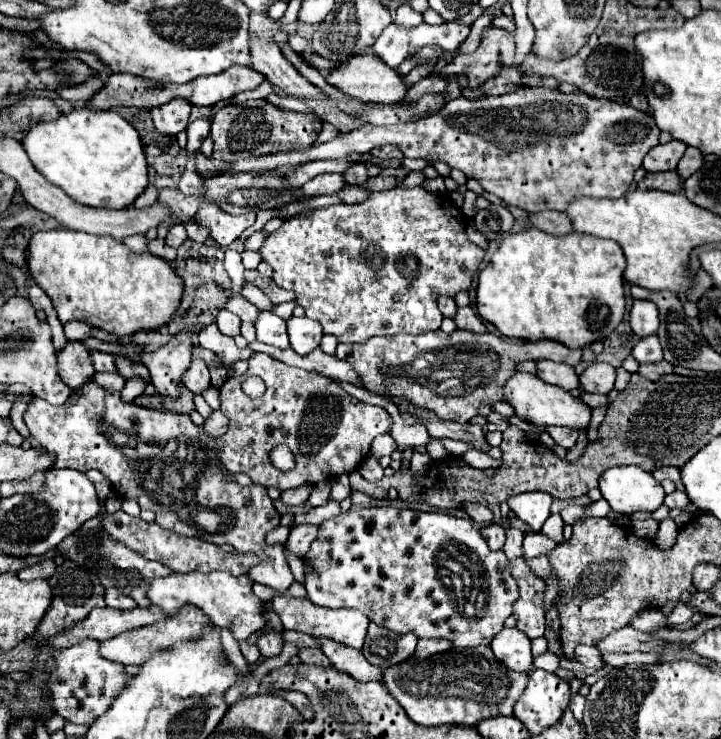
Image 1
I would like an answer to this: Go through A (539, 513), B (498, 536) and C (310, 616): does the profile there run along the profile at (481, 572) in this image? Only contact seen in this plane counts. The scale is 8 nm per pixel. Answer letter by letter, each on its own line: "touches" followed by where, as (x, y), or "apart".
A: apart
B: touches (487, 543)
C: touches (339, 607)

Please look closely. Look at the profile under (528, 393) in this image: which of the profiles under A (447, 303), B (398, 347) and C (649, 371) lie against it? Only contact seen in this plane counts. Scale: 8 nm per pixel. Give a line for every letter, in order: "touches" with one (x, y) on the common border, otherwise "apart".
A: apart
B: touches (506, 382)
C: apart

